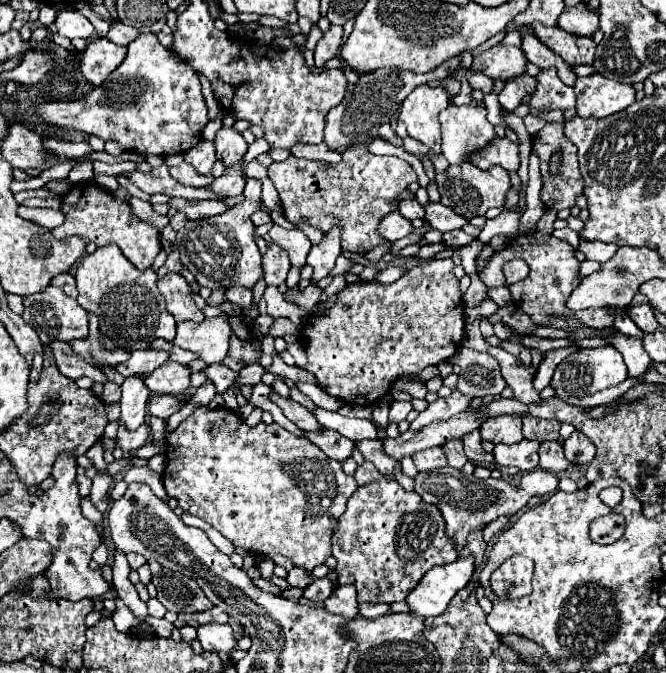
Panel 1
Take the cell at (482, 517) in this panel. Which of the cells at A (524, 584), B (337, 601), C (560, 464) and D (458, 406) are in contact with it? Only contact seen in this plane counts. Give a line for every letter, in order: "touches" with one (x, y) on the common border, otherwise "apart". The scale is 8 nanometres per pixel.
A: apart
B: apart
C: touches (549, 471)
D: apart

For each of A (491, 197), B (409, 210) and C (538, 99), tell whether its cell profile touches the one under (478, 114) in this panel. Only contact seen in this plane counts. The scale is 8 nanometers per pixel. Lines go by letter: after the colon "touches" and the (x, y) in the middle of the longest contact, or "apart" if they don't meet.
A: touches (461, 164)
B: apart
C: apart

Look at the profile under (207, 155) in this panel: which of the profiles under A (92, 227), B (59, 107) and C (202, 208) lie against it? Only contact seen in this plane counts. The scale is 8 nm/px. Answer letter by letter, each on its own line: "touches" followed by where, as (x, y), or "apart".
A: apart
B: touches (193, 146)
C: apart

